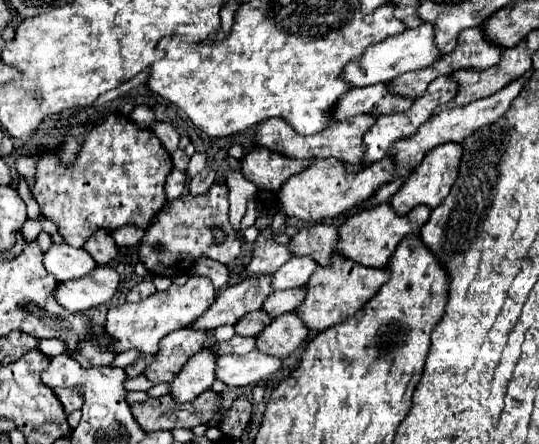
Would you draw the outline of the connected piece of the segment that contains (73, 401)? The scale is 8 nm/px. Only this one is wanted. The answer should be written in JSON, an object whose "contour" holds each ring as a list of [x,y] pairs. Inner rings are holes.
{"contour":[[[55,388],[53,390],[55,396],[59,398],[59,402],[63,404],[65,414],[69,416],[73,410],[79,410],[83,406],[83,396],[75,390],[75,388]]]}

